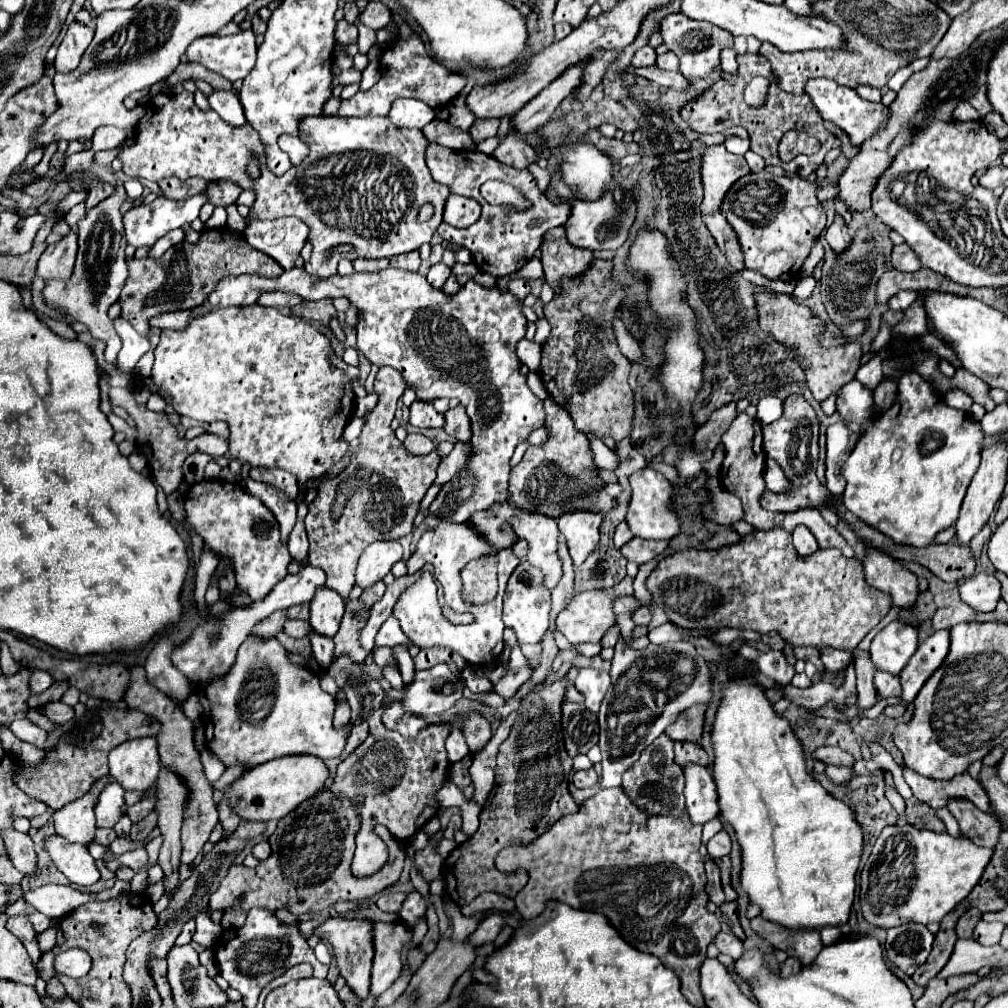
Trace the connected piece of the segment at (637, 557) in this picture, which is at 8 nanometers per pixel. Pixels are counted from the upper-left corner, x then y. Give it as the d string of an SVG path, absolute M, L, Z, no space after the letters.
M632 538L628 544L624 544L620 548L620 552L636 562L636 564L646 564L654 558L658 558L664 550L668 548L668 542L666 540L642 540L642 538Z

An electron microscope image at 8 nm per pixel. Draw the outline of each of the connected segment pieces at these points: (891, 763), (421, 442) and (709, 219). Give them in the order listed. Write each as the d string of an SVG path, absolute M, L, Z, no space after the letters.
M880 743L870 744L870 750L872 752L872 759L866 763L866 768L869 772L873 772L876 769L886 769L892 774L894 778L894 784L896 784L896 790L902 798L910 798L912 792L910 792L910 786L904 784L903 767L898 765Z
M408 434L404 440L406 450L410 450L412 454L428 454L430 450L434 450L434 444L430 438L422 436L422 434Z
M720 212L704 214L702 218L704 218L704 224L708 226L708 230L712 232L718 248L722 250L722 254L732 264L732 268L744 270L744 264L742 264L742 248L738 244L738 238L734 236L734 228L730 228L728 220Z

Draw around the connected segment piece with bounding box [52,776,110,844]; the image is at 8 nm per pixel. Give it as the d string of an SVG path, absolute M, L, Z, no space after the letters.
M110 776L100 778L86 796L82 796L80 800L74 800L72 804L52 814L58 836L66 838L68 842L78 842L78 844L88 844L94 840L94 832L96 832L94 800L98 800L100 790L108 782L110 782Z

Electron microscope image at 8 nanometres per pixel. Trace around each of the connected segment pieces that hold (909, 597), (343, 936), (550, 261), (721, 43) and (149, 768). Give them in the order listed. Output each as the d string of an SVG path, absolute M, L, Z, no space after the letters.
M874 548L866 550L868 550L864 560L866 582L884 594L890 594L894 608L912 610L920 594L918 578L904 566L896 564L896 560L892 560L884 552L876 552Z
M330 918L326 920L320 928L314 930L322 940L328 940L336 952L336 964L340 968L340 974L346 978L348 986L356 992L358 998L366 998L370 992L370 968L372 968L372 958L374 958L374 934L372 934L374 922L366 918Z
M564 226L552 228L544 234L542 240L542 264L544 264L544 278L554 292L560 292L564 278L576 278L586 268L590 268L594 254L586 252L584 248L574 248L566 240Z
M670 14L664 18L660 34L664 38L664 44L680 58L680 72L684 76L704 76L708 72L712 72L714 68L720 66L720 50L722 48L732 48L734 44L734 36L730 36L730 32L724 32L722 28L710 24L710 22L698 22L698 20L690 20L684 14Z
M134 738L118 748L114 748L108 756L110 760L110 776L124 790L140 790L146 792L158 778L160 772L160 756L156 738Z

